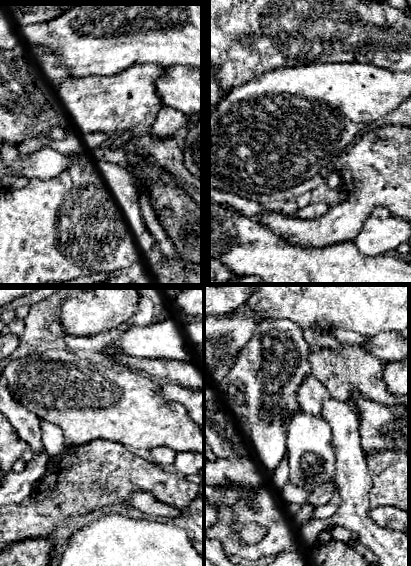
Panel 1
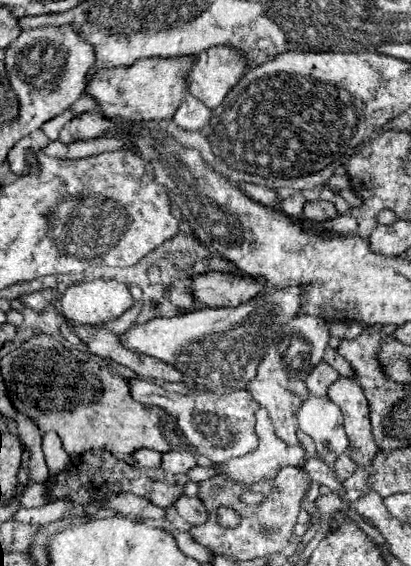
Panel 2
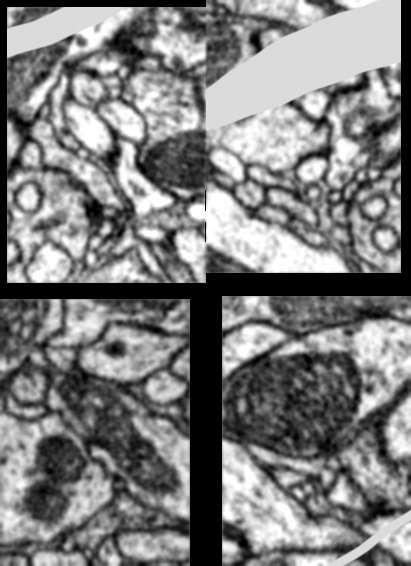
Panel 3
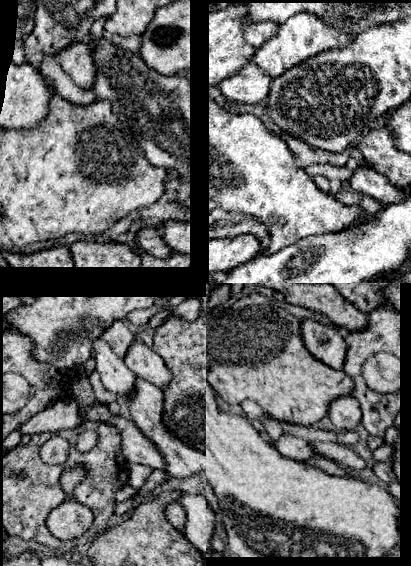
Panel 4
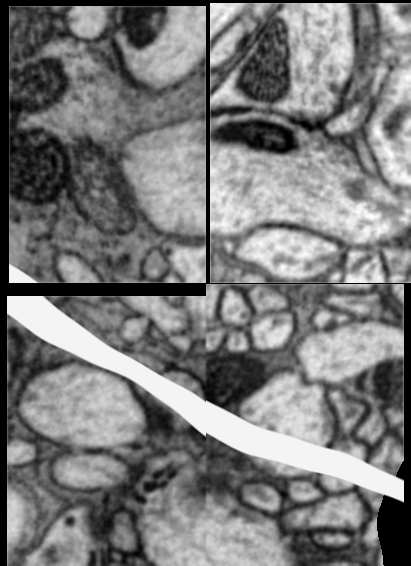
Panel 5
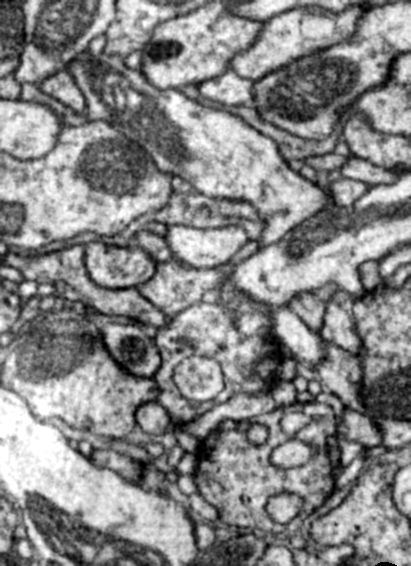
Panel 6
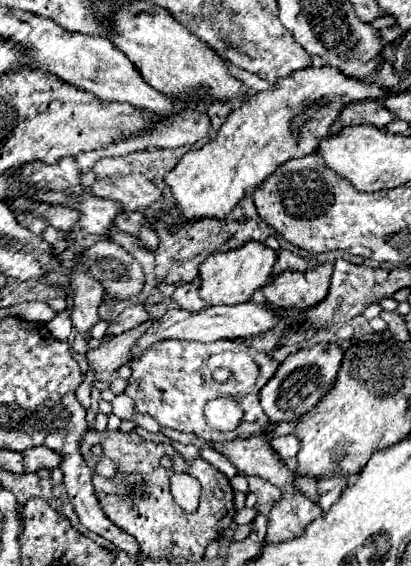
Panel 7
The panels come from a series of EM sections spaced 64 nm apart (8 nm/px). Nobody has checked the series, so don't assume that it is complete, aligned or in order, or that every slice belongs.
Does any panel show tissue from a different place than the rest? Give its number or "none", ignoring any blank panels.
5

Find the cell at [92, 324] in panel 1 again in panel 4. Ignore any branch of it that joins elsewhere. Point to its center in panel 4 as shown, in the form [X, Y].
[96, 262]

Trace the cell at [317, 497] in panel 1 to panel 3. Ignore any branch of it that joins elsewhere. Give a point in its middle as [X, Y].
[147, 198]

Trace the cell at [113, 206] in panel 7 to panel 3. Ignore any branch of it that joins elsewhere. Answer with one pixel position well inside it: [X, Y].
[284, 478]

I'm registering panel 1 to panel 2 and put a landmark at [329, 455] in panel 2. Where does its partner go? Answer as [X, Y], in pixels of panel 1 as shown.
[312, 471]

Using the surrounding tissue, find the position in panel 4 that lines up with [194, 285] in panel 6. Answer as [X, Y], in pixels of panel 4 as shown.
[389, 283]

